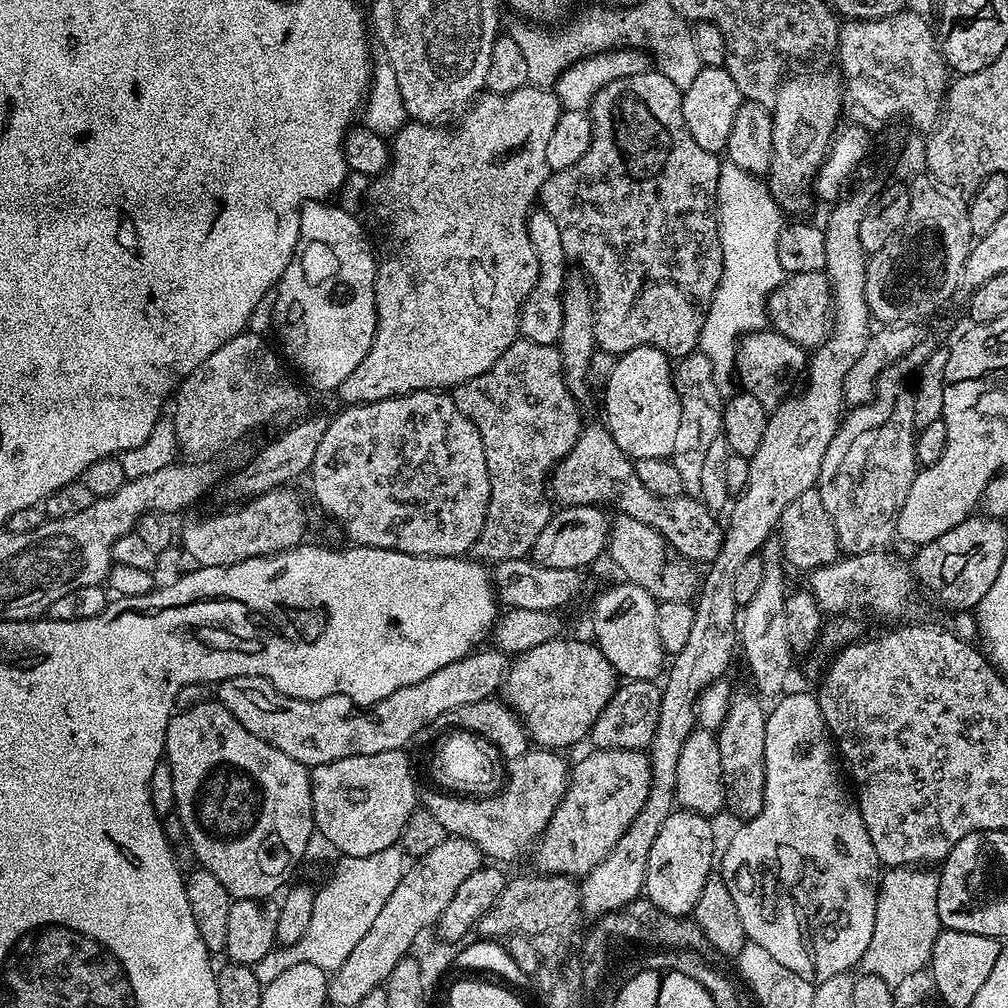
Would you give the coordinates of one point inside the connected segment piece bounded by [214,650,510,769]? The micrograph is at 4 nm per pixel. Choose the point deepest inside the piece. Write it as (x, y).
(313, 732)

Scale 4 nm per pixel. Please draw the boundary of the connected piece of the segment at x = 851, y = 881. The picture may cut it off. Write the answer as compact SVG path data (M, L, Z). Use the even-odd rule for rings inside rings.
M791 692L781 695L773 703L777 704L770 708L767 713L766 750L764 751L766 786L764 787L762 810L754 819L739 825L740 829L733 834L728 849L725 852L723 849L722 859L718 864L718 872L724 877L730 895L734 898L734 906L738 906L738 914L742 917L745 937L751 943L764 947L781 966L786 966L786 970L794 970L794 974L798 974L798 978L806 978L806 982L818 985L826 978L834 978L834 974L851 973L859 965L862 954L866 954L866 946L870 946L870 934L874 934L882 865L874 850L874 842L870 842L866 822L862 822L860 806L856 803L853 793L842 775L841 765L834 759L834 741L826 722L822 718L819 699L813 693L811 696L808 692Z

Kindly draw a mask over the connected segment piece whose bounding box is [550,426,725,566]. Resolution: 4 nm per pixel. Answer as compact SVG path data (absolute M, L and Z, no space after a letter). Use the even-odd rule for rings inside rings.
M581 427L578 442L574 442L574 446L570 450L570 454L563 456L555 468L550 473L550 496L557 505L567 506L570 504L594 504L602 506L614 504L619 513L634 518L638 522L646 522L646 526L650 526L658 534L662 534L662 538L680 556L689 562L695 562L697 565L704 566L712 561L720 552L720 547L724 542L725 525L718 521L717 513L704 505L703 500L690 495L682 496L659 496L650 490L646 490L646 486L642 486L642 478L638 471L637 465L631 456L626 455L618 446L618 442L614 442L614 438L608 432L607 427L600 428Z

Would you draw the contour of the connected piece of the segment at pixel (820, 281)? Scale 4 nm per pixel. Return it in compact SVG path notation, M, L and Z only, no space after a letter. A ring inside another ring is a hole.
M825 271L789 275L766 301L766 320L771 331L790 338L790 342L805 350L815 350L827 340L832 330L832 314L832 287Z

